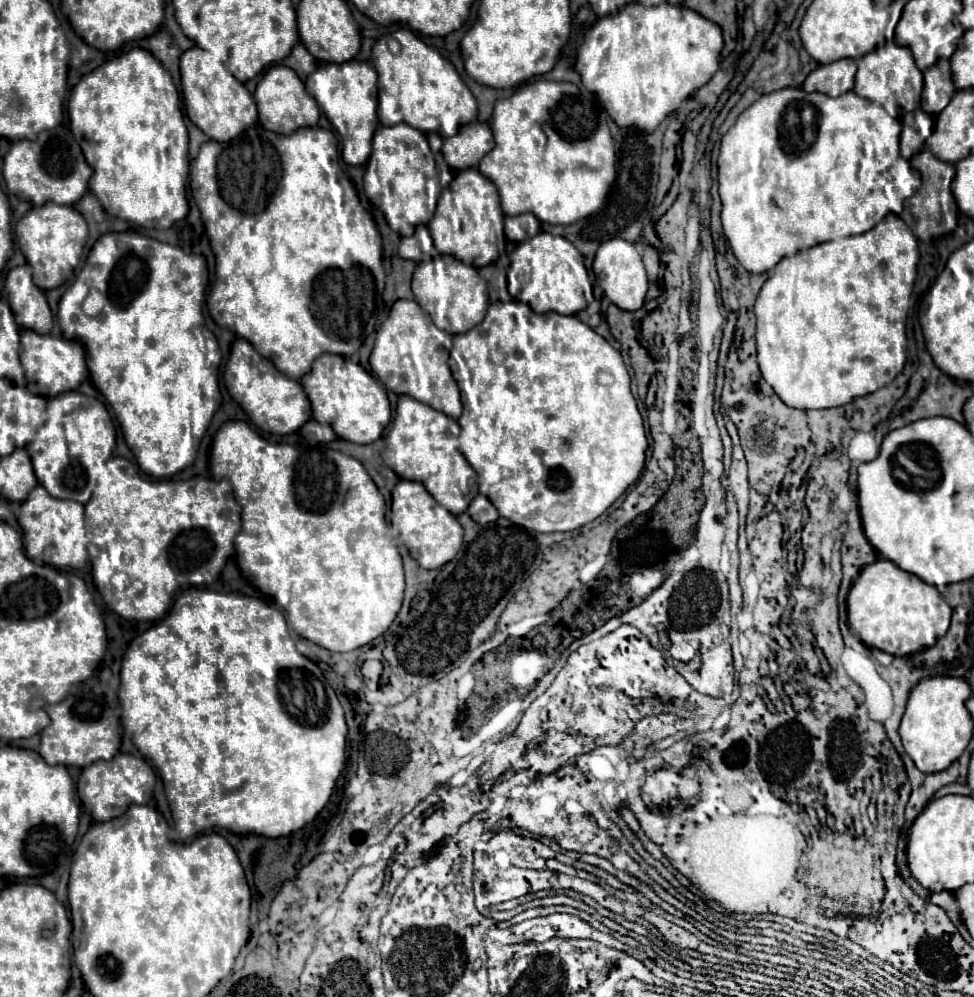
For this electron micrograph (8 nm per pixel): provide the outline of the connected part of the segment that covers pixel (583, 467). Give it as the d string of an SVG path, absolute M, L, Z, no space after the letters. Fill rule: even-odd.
M518 300L510 302L494 302L488 308L486 318L482 324L472 328L466 334L456 334L453 337L453 347L450 351L448 365L453 378L456 380L461 400L463 412L458 420L461 432L458 436L458 448L470 462L470 466L478 474L478 486L480 494L488 496L492 504L496 504L496 510L500 516L508 518L512 524L518 524L530 532L570 532L576 530L598 516L602 516L608 506L618 500L630 484L638 480L638 476L644 470L644 460L646 460L646 432L644 432L644 422L638 412L636 400L630 390L630 376L624 366L624 360L618 350L614 350L600 334L596 334L590 326L580 322L576 316L562 316L562 314L536 314L528 304L522 304Z

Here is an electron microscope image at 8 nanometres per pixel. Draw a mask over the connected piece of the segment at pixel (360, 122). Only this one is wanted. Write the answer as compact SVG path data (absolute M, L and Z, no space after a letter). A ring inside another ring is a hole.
M350 60L344 64L322 64L306 78L306 90L340 134L344 162L352 166L366 164L372 152L372 136L378 126L378 76L372 64L360 60Z

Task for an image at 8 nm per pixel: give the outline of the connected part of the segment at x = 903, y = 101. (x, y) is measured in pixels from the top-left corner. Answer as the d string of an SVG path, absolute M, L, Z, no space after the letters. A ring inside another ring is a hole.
M888 42L874 52L868 52L858 60L856 72L856 86L854 92L870 102L876 102L888 110L890 116L900 116L902 112L910 112L920 108L920 94L922 94L922 72L914 64L910 48L898 46Z

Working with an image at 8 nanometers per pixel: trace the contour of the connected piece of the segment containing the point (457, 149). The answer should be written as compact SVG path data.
M470 122L460 128L456 136L444 138L442 154L450 168L464 170L476 164L494 148L492 130L486 122Z

